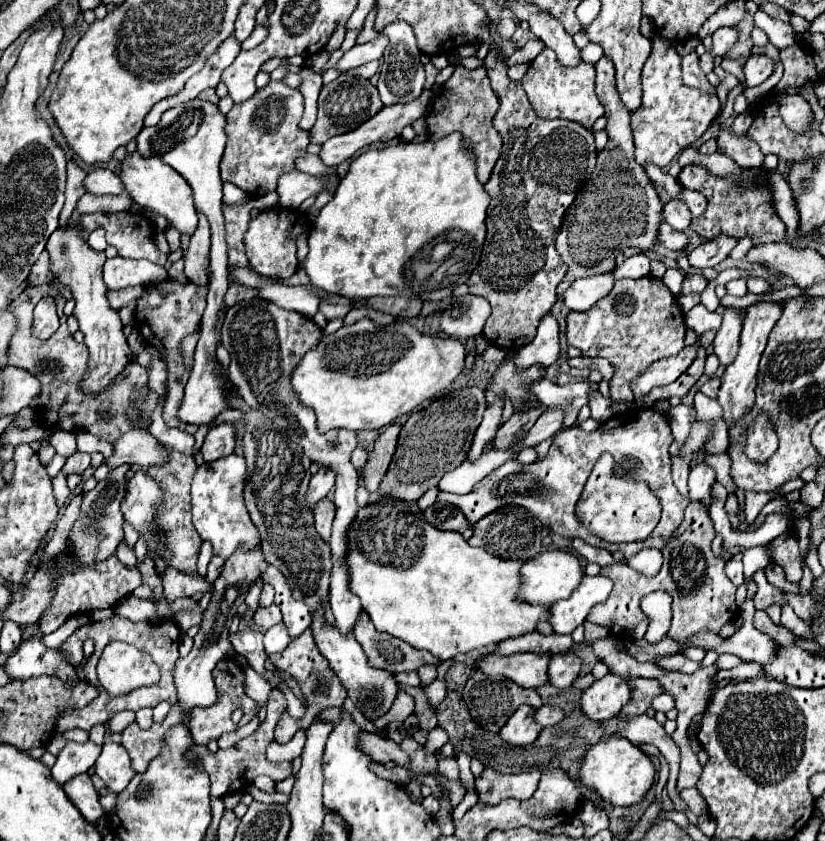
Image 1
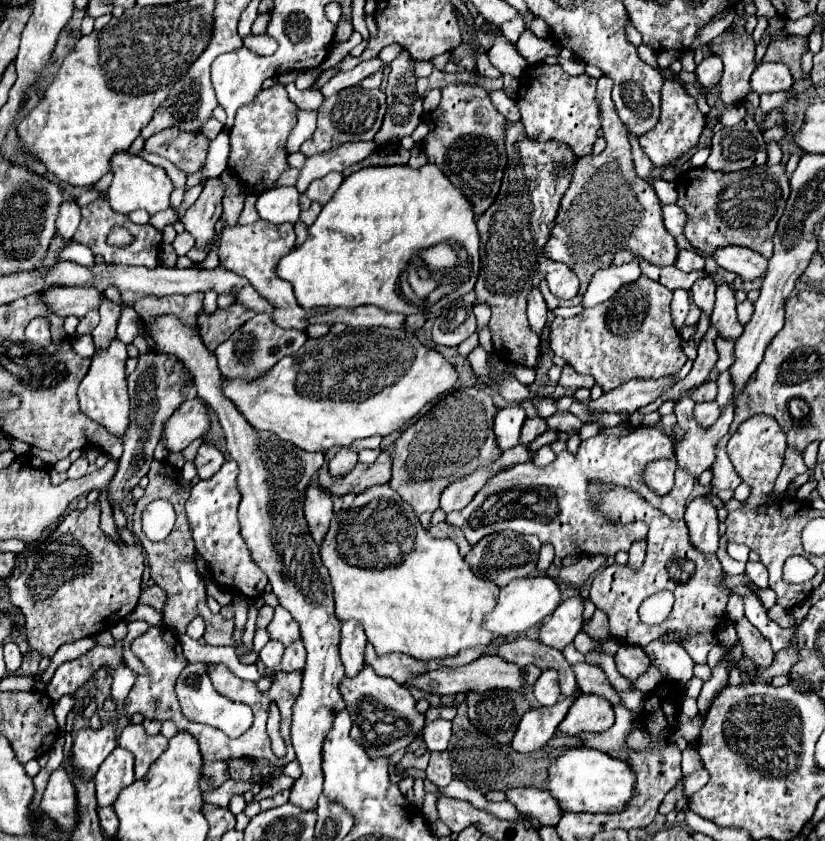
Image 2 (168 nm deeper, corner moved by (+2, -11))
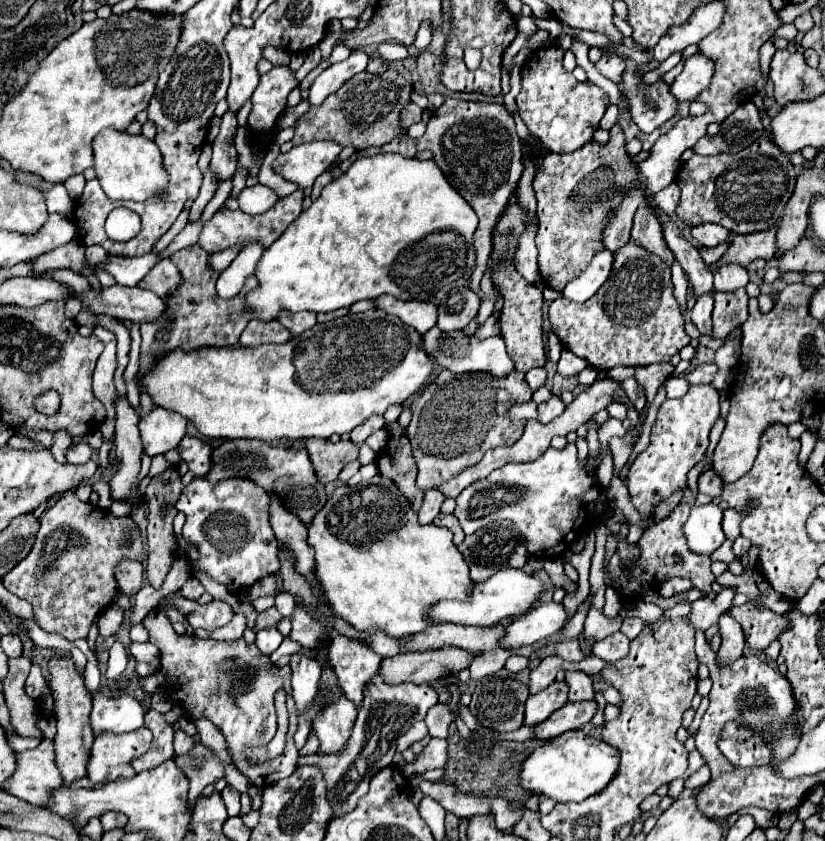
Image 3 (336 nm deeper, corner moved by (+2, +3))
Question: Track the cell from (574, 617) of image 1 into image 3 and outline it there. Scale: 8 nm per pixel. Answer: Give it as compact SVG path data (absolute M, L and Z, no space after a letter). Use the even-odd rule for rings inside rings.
M557 602L539 604L537 608L529 610L529 614L523 614L521 618L517 618L507 626L503 648L533 644L539 638L551 636L563 628L565 618L567 618L567 610L563 604Z

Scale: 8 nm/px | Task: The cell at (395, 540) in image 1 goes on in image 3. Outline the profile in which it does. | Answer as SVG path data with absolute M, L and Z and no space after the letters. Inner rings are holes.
M375 474L365 484L343 484L335 488L323 510L313 518L307 542L315 550L315 574L333 614L349 622L359 632L373 634L383 630L385 634L391 634L391 638L423 632L435 624L427 616L431 606L441 600L465 602L471 596L469 590L473 590L469 568L463 554L453 544L451 530L435 524L419 524L417 512L401 494L397 484L381 474Z

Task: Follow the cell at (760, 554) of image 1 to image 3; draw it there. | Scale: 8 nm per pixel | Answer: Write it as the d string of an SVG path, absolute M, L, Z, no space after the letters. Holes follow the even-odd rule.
M615 632L613 636L607 636L601 642L593 644L593 654L605 662L619 662L629 654L629 638L621 632Z

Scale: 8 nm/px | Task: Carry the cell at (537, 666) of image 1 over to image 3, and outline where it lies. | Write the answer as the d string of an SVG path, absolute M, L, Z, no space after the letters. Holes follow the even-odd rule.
M441 648L427 652L407 652L395 658L383 658L381 676L387 682L413 682L431 684L443 674L455 674L475 660L475 652L465 648Z

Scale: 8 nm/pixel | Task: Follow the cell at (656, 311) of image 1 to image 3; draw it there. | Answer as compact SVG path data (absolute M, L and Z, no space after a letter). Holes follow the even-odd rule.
M633 242L615 252L613 270L593 298L583 304L559 298L549 306L549 320L567 350L603 372L615 366L669 362L691 340L683 330L681 310L673 298L669 266Z

